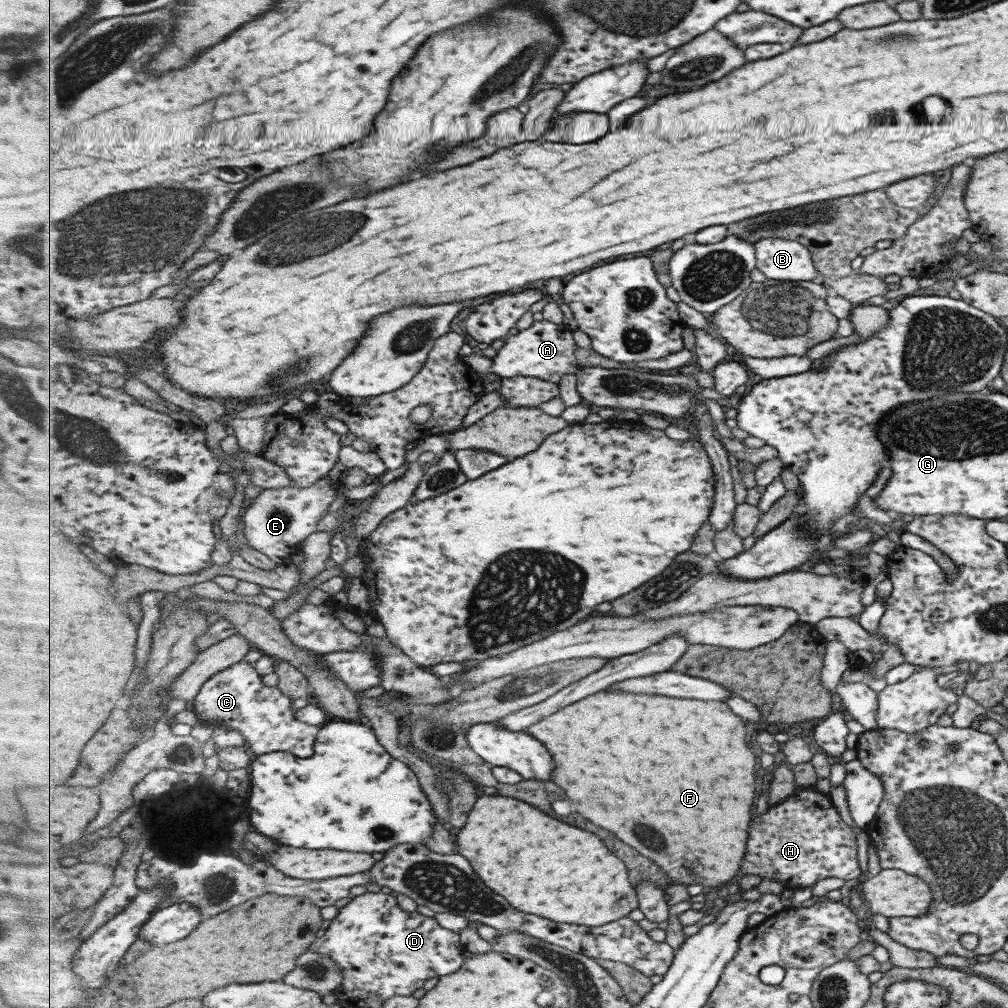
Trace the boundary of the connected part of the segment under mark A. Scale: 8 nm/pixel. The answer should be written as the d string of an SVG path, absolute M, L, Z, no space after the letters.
M543 318L505 340L505 344L492 359L491 372L505 378L532 376L558 383L563 374L575 375L581 369L575 358L577 347L573 331L567 324L554 324Z

